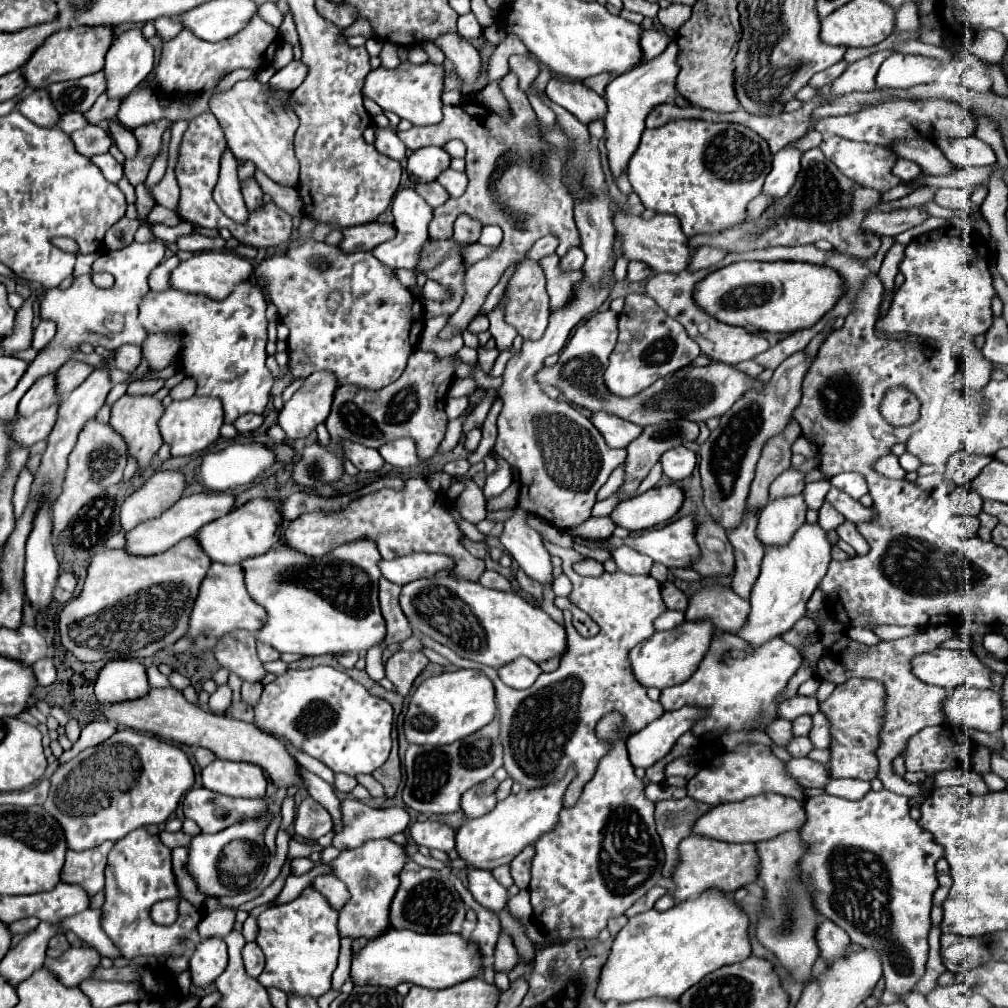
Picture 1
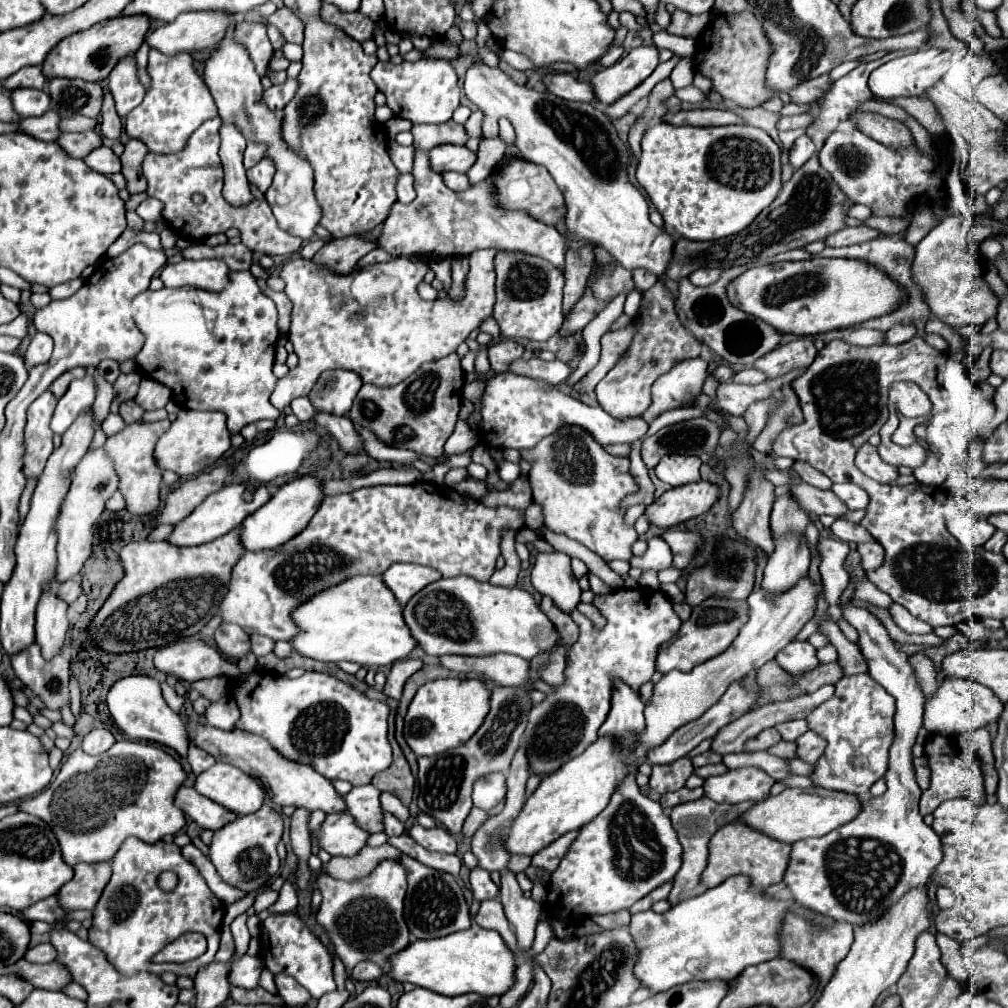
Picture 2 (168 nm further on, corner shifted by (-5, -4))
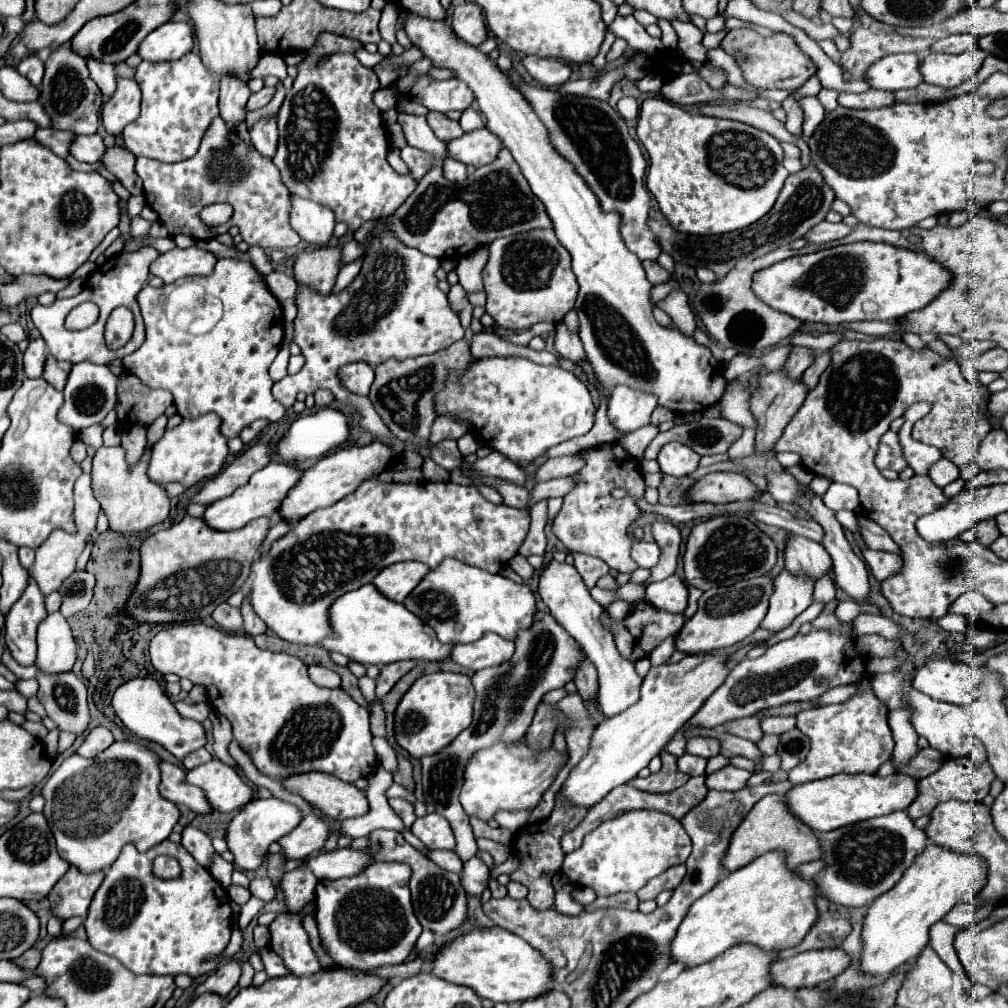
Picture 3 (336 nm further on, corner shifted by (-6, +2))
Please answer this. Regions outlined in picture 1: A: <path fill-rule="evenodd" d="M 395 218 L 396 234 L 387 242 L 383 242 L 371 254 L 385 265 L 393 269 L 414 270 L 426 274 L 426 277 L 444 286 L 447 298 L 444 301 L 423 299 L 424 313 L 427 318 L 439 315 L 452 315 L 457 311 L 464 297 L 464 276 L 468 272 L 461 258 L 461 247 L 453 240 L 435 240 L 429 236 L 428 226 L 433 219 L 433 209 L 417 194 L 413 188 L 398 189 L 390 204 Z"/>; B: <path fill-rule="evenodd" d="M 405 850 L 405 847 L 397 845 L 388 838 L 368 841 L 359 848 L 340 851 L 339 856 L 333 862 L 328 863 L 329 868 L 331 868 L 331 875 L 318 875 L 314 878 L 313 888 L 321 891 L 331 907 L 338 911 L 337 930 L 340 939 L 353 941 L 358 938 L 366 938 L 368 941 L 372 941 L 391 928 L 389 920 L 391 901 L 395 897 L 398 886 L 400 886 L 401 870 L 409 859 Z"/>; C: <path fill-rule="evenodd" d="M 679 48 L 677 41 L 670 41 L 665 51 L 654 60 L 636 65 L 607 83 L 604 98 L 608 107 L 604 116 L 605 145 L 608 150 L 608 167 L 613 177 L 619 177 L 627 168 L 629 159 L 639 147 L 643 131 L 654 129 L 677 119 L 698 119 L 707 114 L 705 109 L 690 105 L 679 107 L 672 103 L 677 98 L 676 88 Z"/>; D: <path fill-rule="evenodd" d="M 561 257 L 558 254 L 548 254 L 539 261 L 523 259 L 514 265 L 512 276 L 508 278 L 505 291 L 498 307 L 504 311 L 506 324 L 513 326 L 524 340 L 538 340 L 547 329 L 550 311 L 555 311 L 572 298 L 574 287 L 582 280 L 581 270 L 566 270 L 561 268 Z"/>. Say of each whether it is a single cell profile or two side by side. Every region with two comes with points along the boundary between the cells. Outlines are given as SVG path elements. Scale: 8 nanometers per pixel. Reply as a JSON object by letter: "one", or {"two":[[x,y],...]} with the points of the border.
{"A":{"two":[[429,236],[423,245],[420,258],[414,270]]},"B":{"two":[[331,875],[334,875],[344,885],[349,895],[339,911]]},"C":{"two":[[671,102],[657,105],[646,116],[646,128]]},"D":{"two":[[538,261],[537,263],[545,276],[545,289],[548,293],[550,310]]}}

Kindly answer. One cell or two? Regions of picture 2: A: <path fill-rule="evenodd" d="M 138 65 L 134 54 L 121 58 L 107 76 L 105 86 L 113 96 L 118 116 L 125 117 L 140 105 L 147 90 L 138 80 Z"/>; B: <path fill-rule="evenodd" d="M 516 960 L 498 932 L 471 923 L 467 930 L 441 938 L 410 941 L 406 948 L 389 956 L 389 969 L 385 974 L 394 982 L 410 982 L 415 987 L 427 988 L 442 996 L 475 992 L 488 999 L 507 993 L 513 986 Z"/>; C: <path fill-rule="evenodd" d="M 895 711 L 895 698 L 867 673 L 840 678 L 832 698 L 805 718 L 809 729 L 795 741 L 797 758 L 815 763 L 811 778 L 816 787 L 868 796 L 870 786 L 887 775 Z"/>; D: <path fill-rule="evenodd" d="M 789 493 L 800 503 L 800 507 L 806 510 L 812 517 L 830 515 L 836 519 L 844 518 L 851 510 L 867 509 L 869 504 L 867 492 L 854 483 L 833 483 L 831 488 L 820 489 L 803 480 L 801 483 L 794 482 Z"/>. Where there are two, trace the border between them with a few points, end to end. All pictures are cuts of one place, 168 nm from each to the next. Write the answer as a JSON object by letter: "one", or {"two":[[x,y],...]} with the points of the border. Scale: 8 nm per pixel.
{"A":"one","B":"one","C":{"two":[[809,729],[818,733],[826,742],[824,751],[814,762]]},"D":{"two":[[831,486],[833,493],[850,510]]}}

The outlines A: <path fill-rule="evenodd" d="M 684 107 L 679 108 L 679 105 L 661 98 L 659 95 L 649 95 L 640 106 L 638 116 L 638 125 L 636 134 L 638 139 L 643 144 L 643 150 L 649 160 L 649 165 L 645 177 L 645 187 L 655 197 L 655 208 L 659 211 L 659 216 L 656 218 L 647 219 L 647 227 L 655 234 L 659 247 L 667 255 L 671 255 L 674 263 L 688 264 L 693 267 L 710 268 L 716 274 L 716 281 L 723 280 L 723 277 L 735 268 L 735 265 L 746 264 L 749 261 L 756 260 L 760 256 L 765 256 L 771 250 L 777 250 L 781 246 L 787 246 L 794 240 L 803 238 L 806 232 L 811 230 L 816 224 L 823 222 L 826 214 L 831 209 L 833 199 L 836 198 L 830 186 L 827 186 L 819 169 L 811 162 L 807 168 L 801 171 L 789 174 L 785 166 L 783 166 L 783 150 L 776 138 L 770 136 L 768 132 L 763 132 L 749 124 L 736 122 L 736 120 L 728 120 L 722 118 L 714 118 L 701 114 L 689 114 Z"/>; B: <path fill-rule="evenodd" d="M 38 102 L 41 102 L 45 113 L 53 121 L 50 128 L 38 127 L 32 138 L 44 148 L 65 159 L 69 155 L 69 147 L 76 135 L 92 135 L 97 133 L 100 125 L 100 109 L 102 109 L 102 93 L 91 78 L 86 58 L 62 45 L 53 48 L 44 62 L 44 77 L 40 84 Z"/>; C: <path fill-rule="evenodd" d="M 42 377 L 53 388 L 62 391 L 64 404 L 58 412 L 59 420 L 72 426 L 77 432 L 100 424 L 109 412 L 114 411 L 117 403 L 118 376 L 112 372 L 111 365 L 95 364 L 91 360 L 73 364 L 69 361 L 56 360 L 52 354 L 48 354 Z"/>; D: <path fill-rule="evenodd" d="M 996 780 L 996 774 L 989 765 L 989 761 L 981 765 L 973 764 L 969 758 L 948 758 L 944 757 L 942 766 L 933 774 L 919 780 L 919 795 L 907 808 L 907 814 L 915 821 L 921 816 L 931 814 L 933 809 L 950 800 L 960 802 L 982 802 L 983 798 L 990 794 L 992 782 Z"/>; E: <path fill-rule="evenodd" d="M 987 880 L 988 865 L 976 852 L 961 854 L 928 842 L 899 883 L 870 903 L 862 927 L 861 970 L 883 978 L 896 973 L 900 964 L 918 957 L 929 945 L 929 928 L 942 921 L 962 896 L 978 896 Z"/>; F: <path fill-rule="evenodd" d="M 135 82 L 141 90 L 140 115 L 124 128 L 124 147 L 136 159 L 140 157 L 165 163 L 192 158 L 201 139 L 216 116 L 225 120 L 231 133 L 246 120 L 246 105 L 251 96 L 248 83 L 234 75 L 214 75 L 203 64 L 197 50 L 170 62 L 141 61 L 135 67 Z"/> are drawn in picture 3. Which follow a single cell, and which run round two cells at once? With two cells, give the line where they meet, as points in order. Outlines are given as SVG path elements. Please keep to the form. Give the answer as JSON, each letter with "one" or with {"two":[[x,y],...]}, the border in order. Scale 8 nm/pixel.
{"A":{"two":[[789,174],[774,203],[764,215],[745,227],[725,234],[683,233],[659,215]]},"B":{"two":[[53,126],[55,129],[71,131],[75,135]]},"C":{"two":[[73,364],[66,377],[63,390]]},"D":"one","E":"one","F":{"two":[[220,77],[217,99],[220,115]]}}

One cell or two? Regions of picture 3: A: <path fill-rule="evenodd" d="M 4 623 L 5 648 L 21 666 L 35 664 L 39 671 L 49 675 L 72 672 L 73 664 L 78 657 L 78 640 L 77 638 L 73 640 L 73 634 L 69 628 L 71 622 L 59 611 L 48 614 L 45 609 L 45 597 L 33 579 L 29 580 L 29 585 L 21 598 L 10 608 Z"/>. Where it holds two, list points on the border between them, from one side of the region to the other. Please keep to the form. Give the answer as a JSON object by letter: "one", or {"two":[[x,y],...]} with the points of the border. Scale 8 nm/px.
{"A":{"two":[[48,614],[38,624],[36,630],[35,642],[37,651],[35,663]]}}

